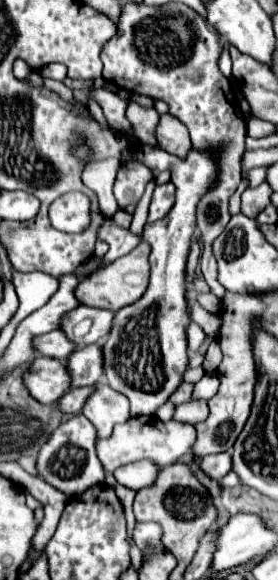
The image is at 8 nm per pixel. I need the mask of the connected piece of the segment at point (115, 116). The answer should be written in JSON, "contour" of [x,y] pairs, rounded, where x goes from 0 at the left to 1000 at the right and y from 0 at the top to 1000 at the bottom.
{"contour":[[[360,153],[331,160],[345,167],[345,174],[360,178],[360,184],[374,188],[374,202],[381,209],[432,229],[453,229],[468,222],[468,209],[453,205],[453,188],[460,188],[460,174],[432,171],[417,160]]]}

